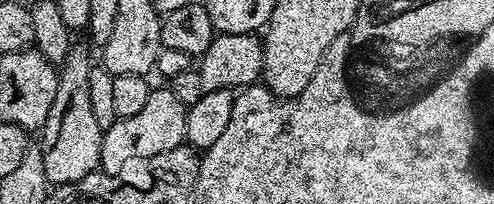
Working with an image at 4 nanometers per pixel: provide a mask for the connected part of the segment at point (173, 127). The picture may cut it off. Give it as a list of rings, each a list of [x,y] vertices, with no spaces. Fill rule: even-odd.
[[[153,87],[150,99],[141,112],[130,114],[130,118],[117,118],[114,126],[104,129],[100,168],[112,176],[120,176],[131,160],[146,162],[151,156],[166,154],[166,150],[181,147],[185,143],[187,117],[186,105],[174,98],[171,87]]]

